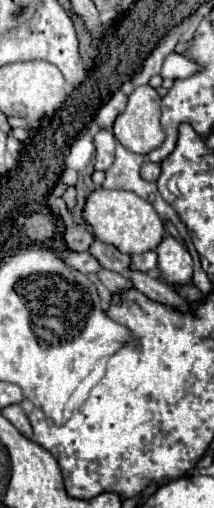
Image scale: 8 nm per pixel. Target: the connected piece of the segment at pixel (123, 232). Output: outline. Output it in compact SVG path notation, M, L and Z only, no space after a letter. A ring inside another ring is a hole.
M95 188L85 202L83 220L91 226L91 232L97 240L105 244L113 244L123 254L141 254L153 250L163 240L163 220L157 216L155 208L147 204L147 200L139 198L127 190L107 190Z

